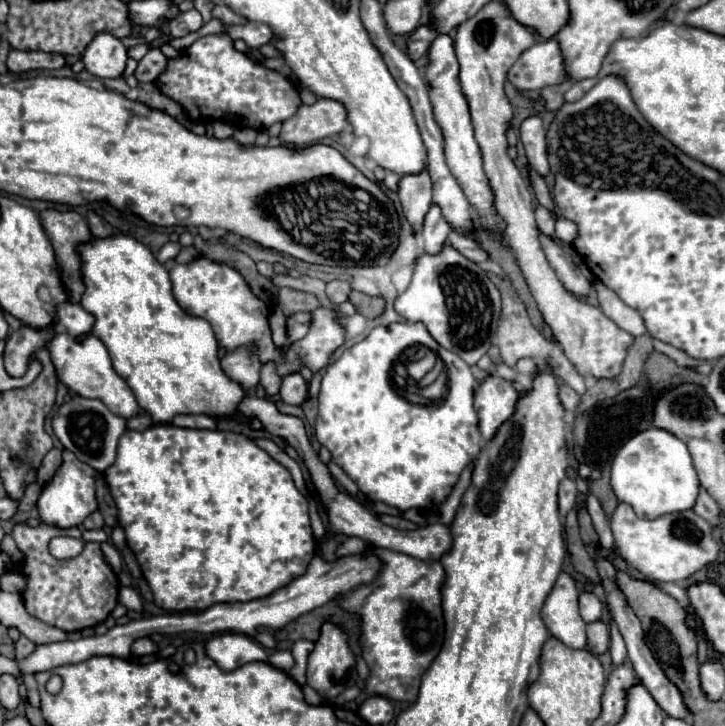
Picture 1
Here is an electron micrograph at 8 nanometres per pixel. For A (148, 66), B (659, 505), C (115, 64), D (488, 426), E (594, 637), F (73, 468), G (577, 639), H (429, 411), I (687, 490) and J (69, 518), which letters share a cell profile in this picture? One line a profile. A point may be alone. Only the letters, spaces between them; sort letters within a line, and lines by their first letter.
A
B I
C
D
E
F J
G
H

